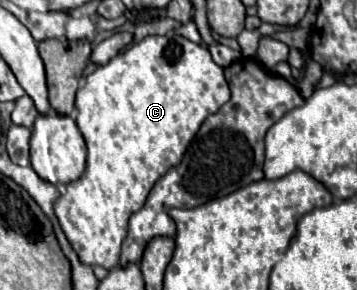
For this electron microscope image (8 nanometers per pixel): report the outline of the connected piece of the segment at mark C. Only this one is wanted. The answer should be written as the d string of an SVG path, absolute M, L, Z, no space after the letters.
M175 34L147 36L87 76L85 86L77 90L75 98L79 112L77 126L87 142L87 168L79 180L67 184L65 194L55 202L61 228L83 264L103 266L107 270L119 266L129 216L143 208L159 176L179 164L203 120L215 114L229 98L231 90L223 68L213 62L209 50Z

